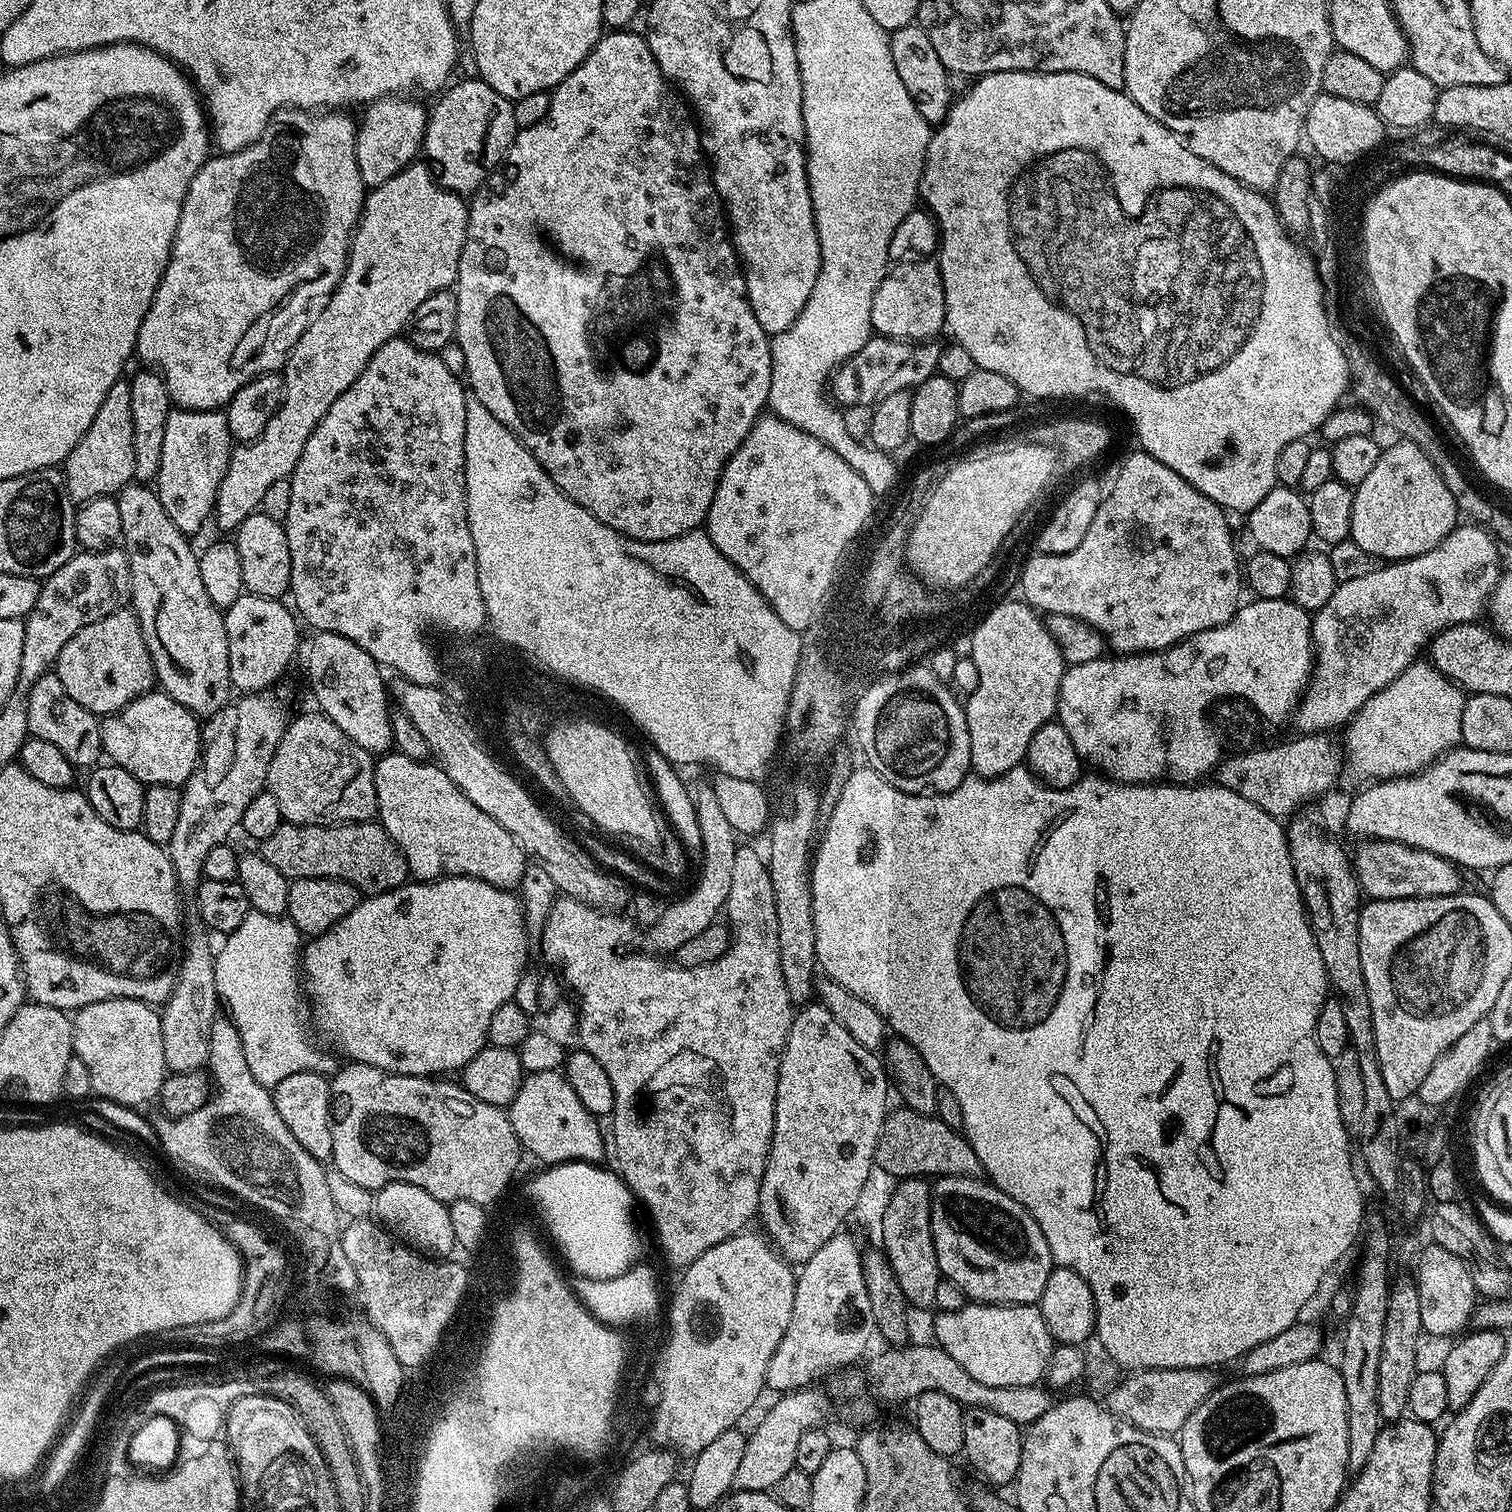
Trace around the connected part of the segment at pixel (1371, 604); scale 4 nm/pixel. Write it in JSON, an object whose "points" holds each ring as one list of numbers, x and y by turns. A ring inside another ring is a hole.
{"points":[[1472,522,1461,523,1434,550,1409,560,1397,560,1378,566,1362,578,1337,583,1330,600,1312,616,1312,642,1314,667,1312,678,1294,713,1294,721,1304,734,1324,734,1328,728,1339,729,1347,725,1357,710,1378,690,1382,690,1402,670,1417,663,1420,651,1444,628,1452,624,1466,624,1477,619,1480,611,1489,607,1492,591,1500,581,1501,545,1495,536,1483,526]]}

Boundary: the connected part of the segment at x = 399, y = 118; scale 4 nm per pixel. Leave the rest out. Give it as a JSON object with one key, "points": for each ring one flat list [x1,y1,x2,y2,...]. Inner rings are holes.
{"points":[[393,94,373,100,363,109,364,121,359,121,356,134,356,157,358,174,369,189,382,186,382,182,390,182,390,178,397,176,421,155,428,112,416,100,419,99]]}

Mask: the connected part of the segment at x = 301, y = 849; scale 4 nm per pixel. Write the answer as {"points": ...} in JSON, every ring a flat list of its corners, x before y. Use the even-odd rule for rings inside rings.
{"points":[[281,822,278,830,274,830,274,834,270,834,270,838,259,841,258,851,262,858,266,858,266,862,270,862,270,866,274,866,274,870,278,870,278,874,282,874,288,881,297,880,298,878,330,878,331,880,349,880,352,885,361,894,368,896,377,896,383,892,389,892,395,888,401,888,402,885,409,883,410,873,408,871,408,863,402,854,400,847,394,842,394,838,388,836,388,831,380,827,376,822,357,822,355,824,289,824]]}

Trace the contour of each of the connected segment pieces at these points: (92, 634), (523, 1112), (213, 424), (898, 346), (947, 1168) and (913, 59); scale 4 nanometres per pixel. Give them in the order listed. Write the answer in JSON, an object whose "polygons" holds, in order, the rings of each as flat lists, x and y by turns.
{"polygons":[[[127,607,117,608,106,618,82,626,58,654,54,671,58,682,66,689,66,694,86,706,97,718,120,712,131,700,145,692,153,691,156,684,156,671,146,646,146,638,140,629,136,613]],[[559,1071,534,1072,525,1075,522,1086,507,1109,514,1134,520,1139,521,1149,537,1156,544,1166,568,1161,595,1164,603,1161,606,1136,600,1133,601,1121,590,1115,586,1106,574,1094,574,1086]],[[176,408,169,411,166,418,166,435,162,437,162,462,154,481,154,491,162,502,162,510,170,514,170,522,178,526,186,534,193,534,204,523,209,523,216,507,218,490,222,486,222,478,228,469,228,459,232,457,234,441,228,429,228,417,223,411,190,410]],[[873,335,865,339,856,353,835,365,830,376,830,396,840,408,860,408,863,404,874,406,895,392,915,390,926,378,937,375,936,367,942,347,939,339,909,343,907,340,891,340,889,336]],[[903,1106,889,1111,876,1147,875,1167,896,1178,939,1178,941,1176,984,1176,984,1167,968,1145,968,1139,957,1129,946,1126,937,1116,924,1116]],[[916,22,907,24,889,35,888,45,890,58,894,58,894,70,898,70,898,78,902,78,906,94,910,94,912,99,912,106,922,118,926,118,929,126,943,124,948,117,948,111,952,109,954,91,952,92,951,86,948,85,950,73,946,66,942,66,926,30,922,30]]]}

